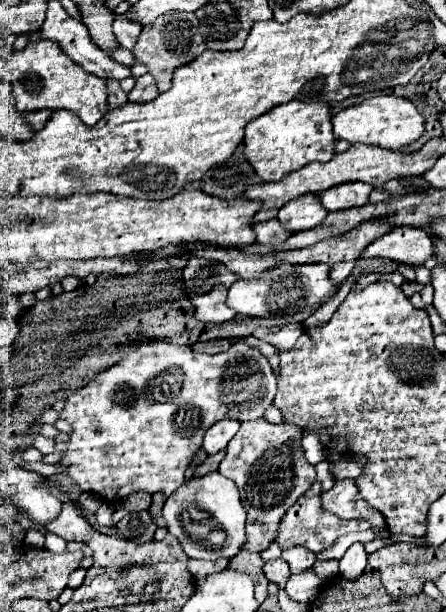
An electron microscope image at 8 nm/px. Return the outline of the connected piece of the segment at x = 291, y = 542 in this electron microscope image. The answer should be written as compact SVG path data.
M317 480L307 494L303 494L303 498L299 498L299 502L295 502L295 506L291 506L291 510L287 510L287 514L283 516L283 522L279 526L279 534L277 534L277 542L281 546L281 550L293 548L293 546L303 546L311 552L323 552L325 548L329 548L341 534L349 532L367 530L367 522L361 520L339 520L337 516L331 516L323 510L321 506L321 482Z

